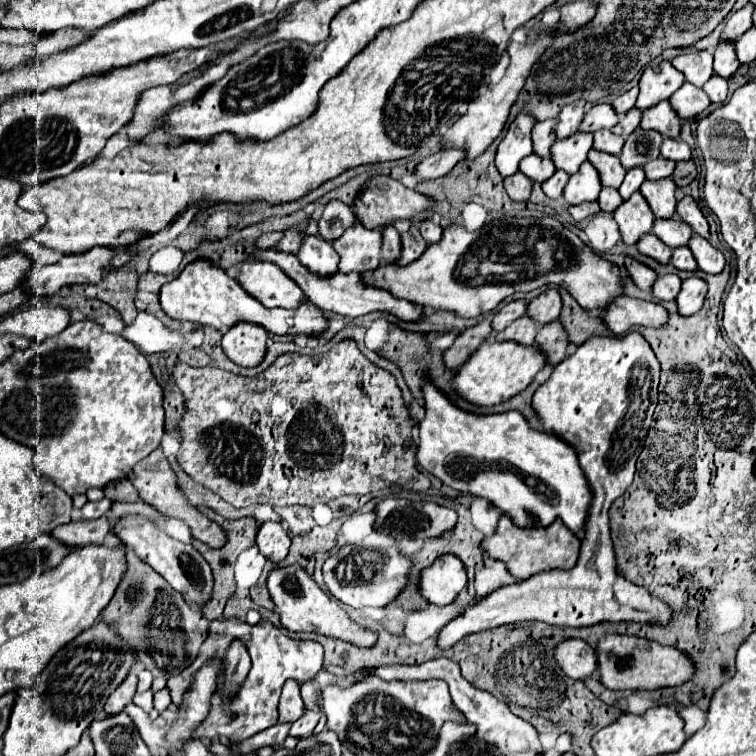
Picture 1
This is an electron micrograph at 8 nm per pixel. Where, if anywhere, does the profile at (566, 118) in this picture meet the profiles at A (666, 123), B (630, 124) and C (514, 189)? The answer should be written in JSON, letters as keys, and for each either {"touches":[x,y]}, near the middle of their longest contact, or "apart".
{"A":"apart","B":"apart","C":"apart"}

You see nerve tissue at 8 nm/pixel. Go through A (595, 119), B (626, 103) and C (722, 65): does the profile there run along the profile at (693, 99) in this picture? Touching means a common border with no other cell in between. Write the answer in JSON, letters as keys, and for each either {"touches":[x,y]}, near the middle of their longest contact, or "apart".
{"A":"apart","B":"apart","C":"apart"}

